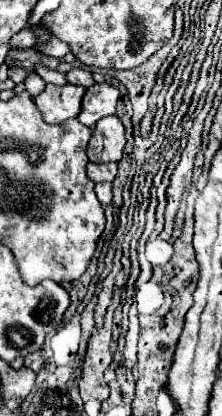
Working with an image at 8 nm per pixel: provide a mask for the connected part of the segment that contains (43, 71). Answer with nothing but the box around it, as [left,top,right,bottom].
[35,65,67,85]

